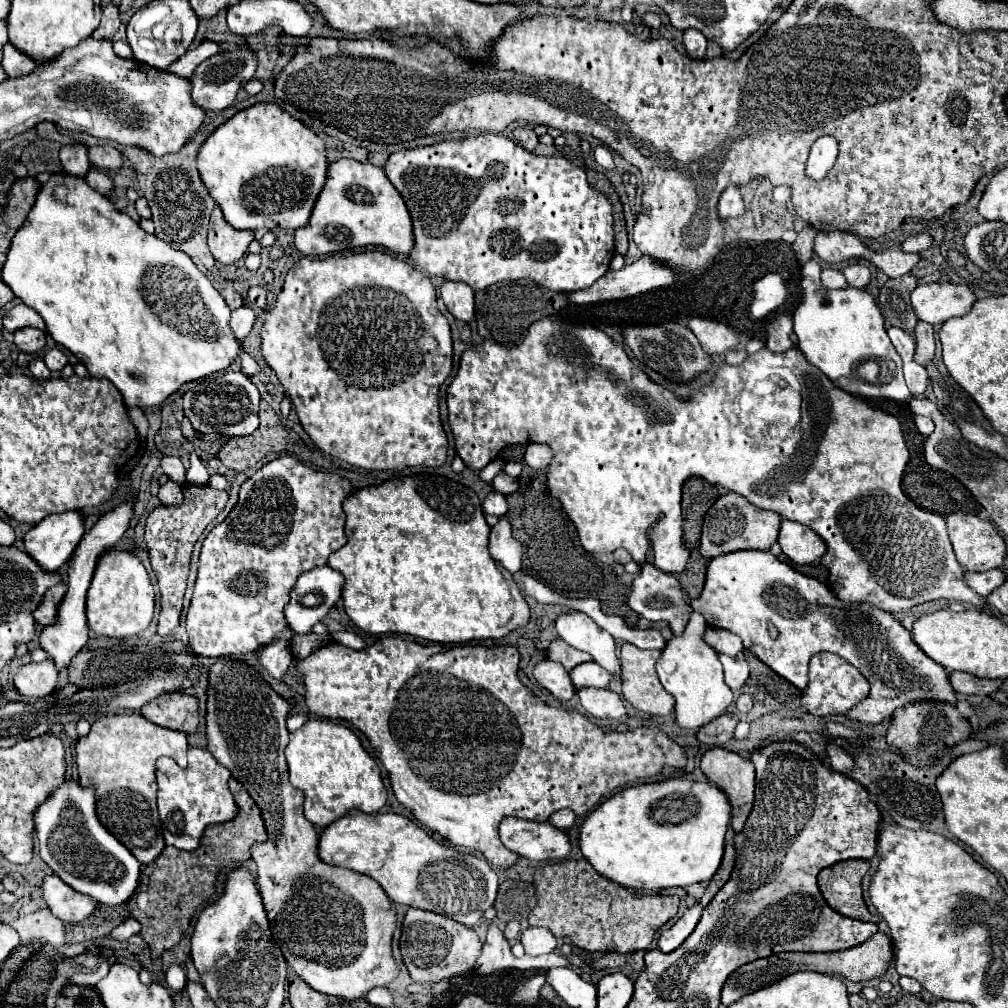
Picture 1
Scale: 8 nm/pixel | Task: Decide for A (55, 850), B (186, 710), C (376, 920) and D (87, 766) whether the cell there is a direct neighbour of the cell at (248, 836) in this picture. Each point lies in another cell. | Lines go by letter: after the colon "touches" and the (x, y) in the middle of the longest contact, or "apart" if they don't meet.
A: touches (136, 886)
B: apart
C: touches (257, 807)
D: touches (156, 857)

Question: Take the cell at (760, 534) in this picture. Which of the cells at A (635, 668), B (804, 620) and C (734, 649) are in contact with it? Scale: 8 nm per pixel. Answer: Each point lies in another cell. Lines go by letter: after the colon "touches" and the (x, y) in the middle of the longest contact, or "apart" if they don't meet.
A: apart
B: touches (736, 551)
C: apart

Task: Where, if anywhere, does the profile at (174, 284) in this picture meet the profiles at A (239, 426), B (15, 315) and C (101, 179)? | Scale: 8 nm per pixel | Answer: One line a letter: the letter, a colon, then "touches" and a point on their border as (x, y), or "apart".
A: touches (207, 375)
B: touches (37, 313)
C: touches (95, 188)

